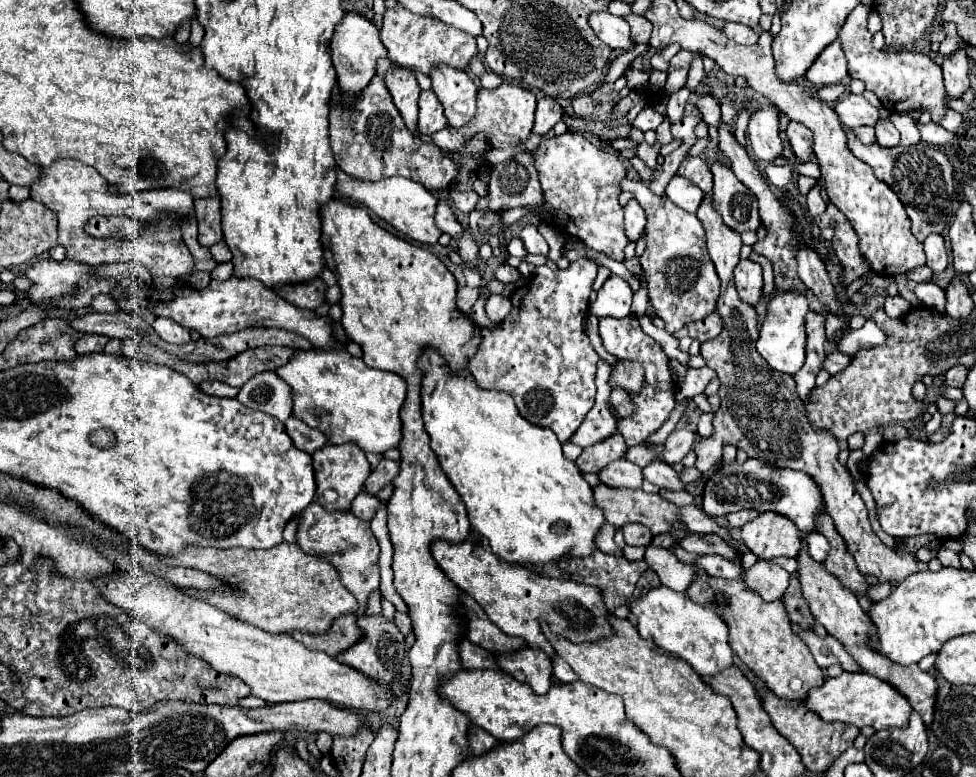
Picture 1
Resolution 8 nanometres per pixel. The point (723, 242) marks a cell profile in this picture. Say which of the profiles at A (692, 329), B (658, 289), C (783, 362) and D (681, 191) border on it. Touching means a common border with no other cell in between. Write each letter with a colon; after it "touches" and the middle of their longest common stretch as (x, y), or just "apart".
A: touches (721, 327)
B: touches (710, 258)
C: touches (766, 360)
D: touches (700, 202)

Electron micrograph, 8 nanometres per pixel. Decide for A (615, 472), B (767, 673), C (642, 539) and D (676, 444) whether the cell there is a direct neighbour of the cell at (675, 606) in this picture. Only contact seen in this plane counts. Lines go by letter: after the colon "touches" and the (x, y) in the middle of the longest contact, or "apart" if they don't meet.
A: apart
B: touches (717, 616)
C: apart
D: apart

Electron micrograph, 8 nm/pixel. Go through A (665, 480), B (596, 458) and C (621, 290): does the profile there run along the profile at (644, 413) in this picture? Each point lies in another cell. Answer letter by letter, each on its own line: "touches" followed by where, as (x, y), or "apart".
A: apart
B: touches (623, 438)
C: touches (614, 317)

